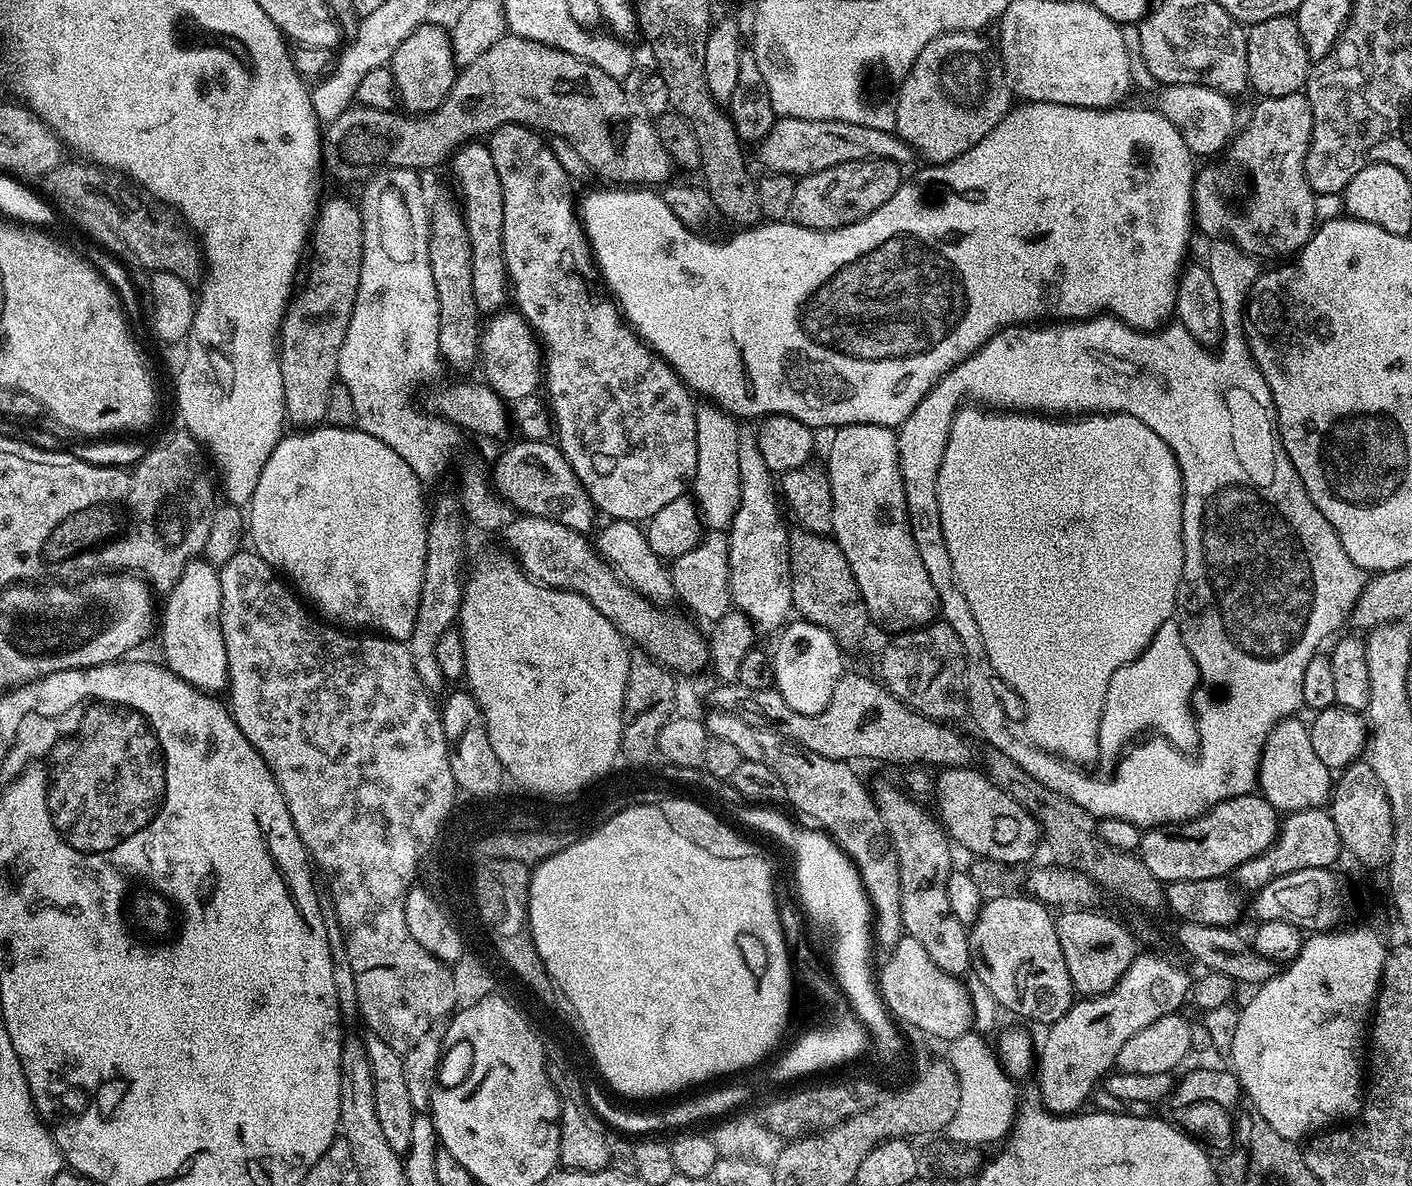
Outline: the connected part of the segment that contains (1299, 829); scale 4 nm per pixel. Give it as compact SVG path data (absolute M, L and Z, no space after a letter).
M1307 808L1301 812L1287 813L1275 844L1261 856L1245 862L1243 871L1261 872L1264 878L1272 878L1282 872L1297 872L1307 868L1332 868L1340 852L1342 853L1340 831L1334 824L1331 811L1324 808Z

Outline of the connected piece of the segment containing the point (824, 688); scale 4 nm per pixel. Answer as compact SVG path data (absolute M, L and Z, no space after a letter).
M793 623L787 632L789 631L789 642L797 644L800 649L790 653L788 661L780 670L778 668L775 671L774 682L779 692L786 698L786 702L790 702L796 710L802 710L802 714L813 716L828 711L829 704L836 699L838 689L846 676L844 669L846 656L840 647L840 641L827 629L817 624L799 623L796 625Z

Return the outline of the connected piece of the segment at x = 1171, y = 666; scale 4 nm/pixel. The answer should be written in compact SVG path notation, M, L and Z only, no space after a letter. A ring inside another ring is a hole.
M1176 618L1167 620L1152 639L1148 649L1137 660L1122 666L1114 674L1108 691L1107 704L1104 707L1101 731L1103 739L1107 743L1109 740L1116 748L1122 747L1123 744L1131 745L1133 741L1145 734L1162 736L1168 743L1185 750L1195 749L1200 743L1198 716L1194 711L1194 697L1200 684L1200 670L1194 660L1189 641L1186 639L1185 629L1184 632L1180 629L1178 620Z

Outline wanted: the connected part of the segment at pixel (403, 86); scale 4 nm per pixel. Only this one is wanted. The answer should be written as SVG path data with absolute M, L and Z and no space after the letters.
M425 22L413 30L408 38L398 47L390 67L396 79L398 100L403 111L408 114L427 114L437 112L445 98L451 94L458 75L452 42L447 31L444 32L433 22Z

